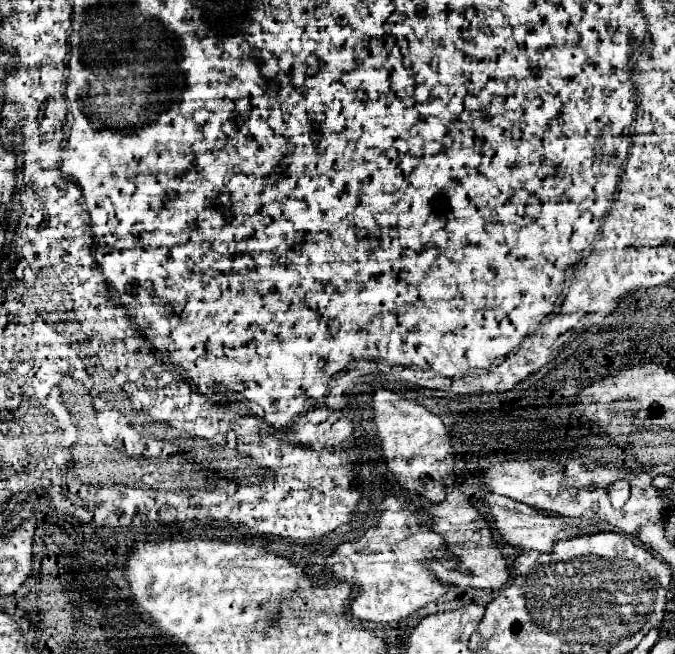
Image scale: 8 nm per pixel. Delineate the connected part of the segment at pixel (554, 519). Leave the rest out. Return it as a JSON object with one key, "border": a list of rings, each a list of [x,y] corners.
{"border":[[[490,494],[486,500],[490,514],[494,518],[494,526],[496,530],[502,534],[502,538],[512,544],[512,546],[520,546],[524,550],[538,550],[538,552],[552,552],[554,544],[566,536],[572,536],[572,528],[578,526],[578,522],[574,518],[564,518],[564,516],[554,516],[554,514],[544,514],[528,504],[498,496],[498,494]]]}

